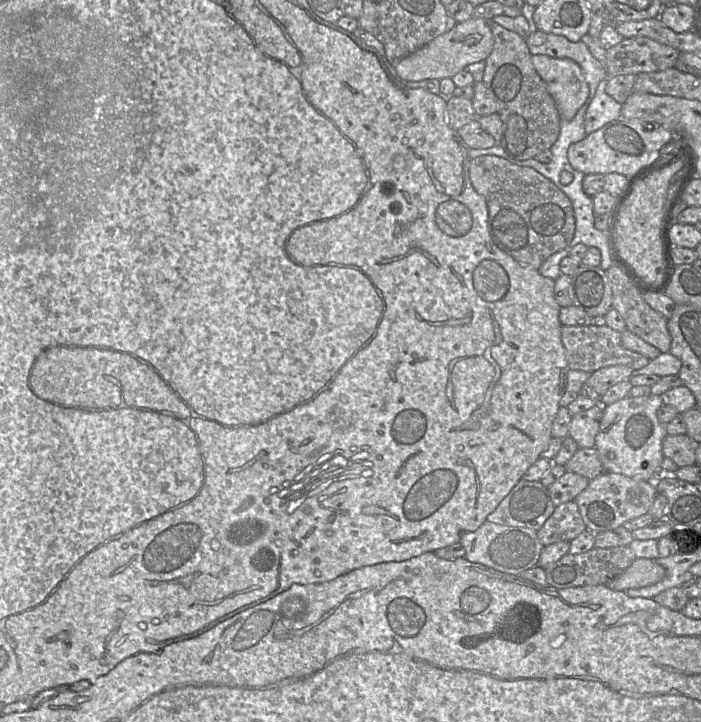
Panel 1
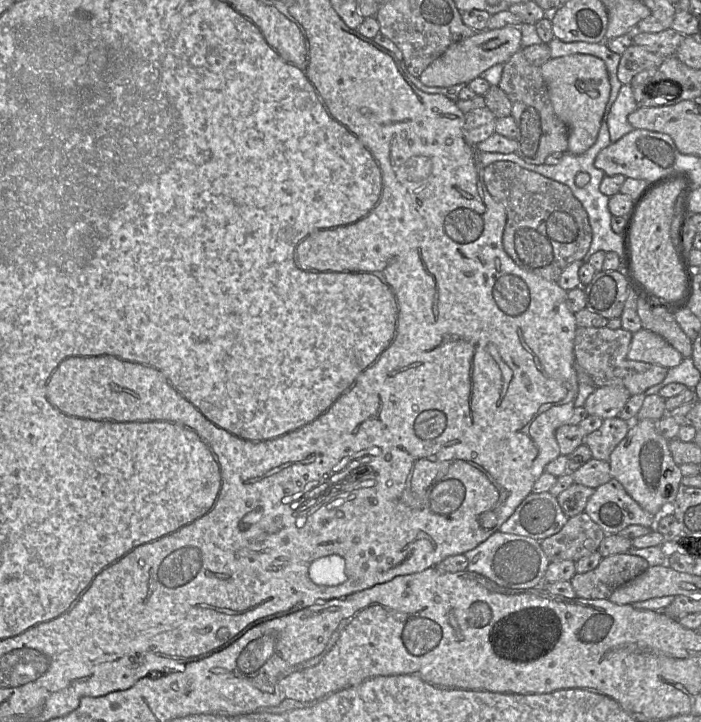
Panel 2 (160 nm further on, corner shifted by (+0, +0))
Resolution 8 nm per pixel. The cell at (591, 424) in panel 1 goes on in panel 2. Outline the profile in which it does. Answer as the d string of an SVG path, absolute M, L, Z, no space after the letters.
M617 417L604 419L599 429L584 437L584 444L591 450L592 458L608 462L630 427L631 423Z

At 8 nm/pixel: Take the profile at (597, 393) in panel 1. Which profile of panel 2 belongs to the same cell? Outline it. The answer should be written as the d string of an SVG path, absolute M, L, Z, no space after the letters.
M621 386L596 387L587 398L584 408L590 415L601 419L617 417L630 397L628 390Z

